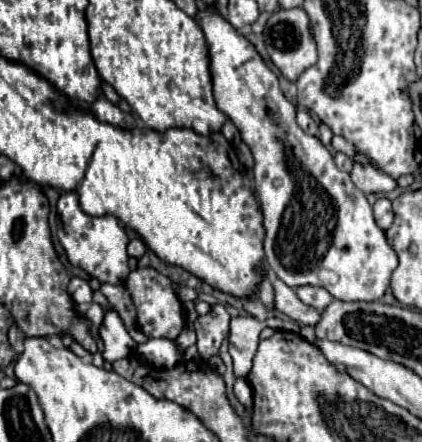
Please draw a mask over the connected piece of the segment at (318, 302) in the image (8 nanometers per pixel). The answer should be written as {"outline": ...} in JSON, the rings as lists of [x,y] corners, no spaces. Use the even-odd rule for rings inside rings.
{"outline":[[[304,285],[296,289],[296,295],[310,307],[314,307],[318,313],[326,309],[326,305],[332,301],[332,295],[324,289],[324,287],[312,287],[312,285]]]}

